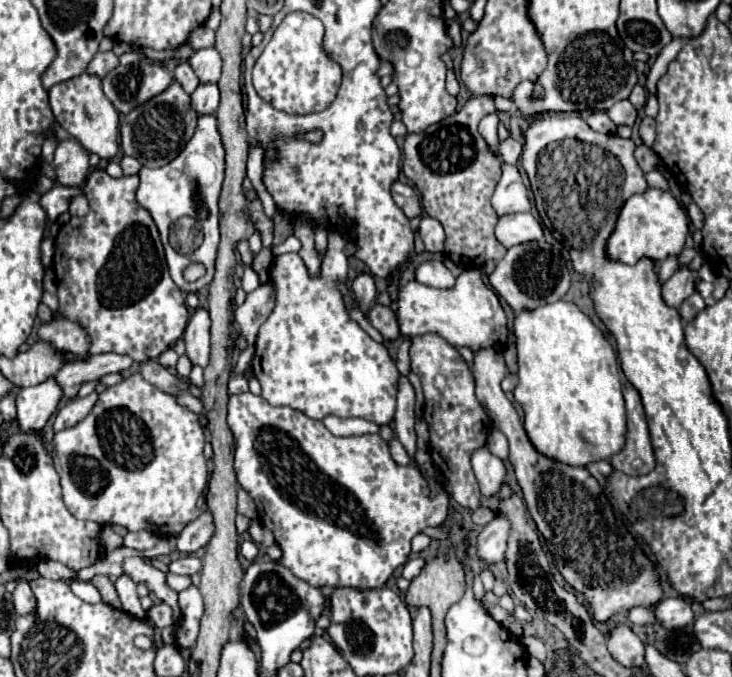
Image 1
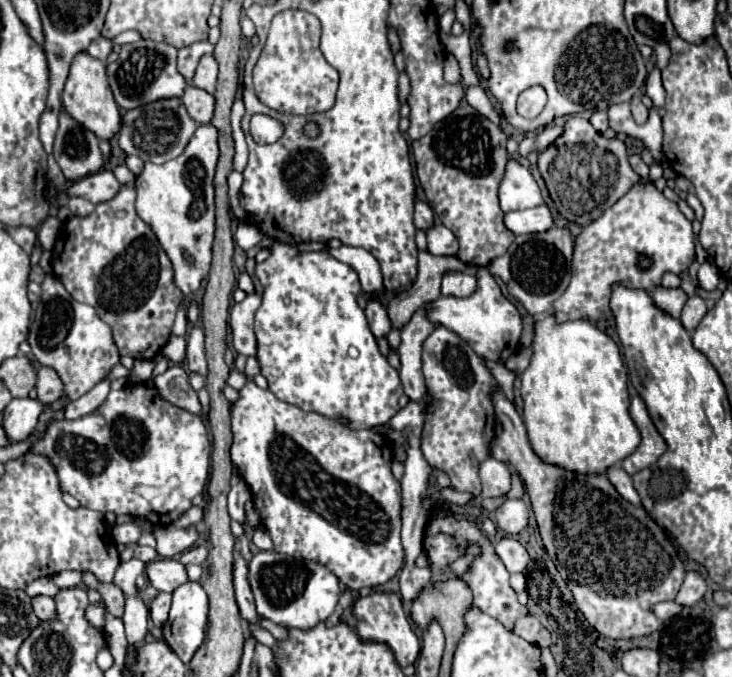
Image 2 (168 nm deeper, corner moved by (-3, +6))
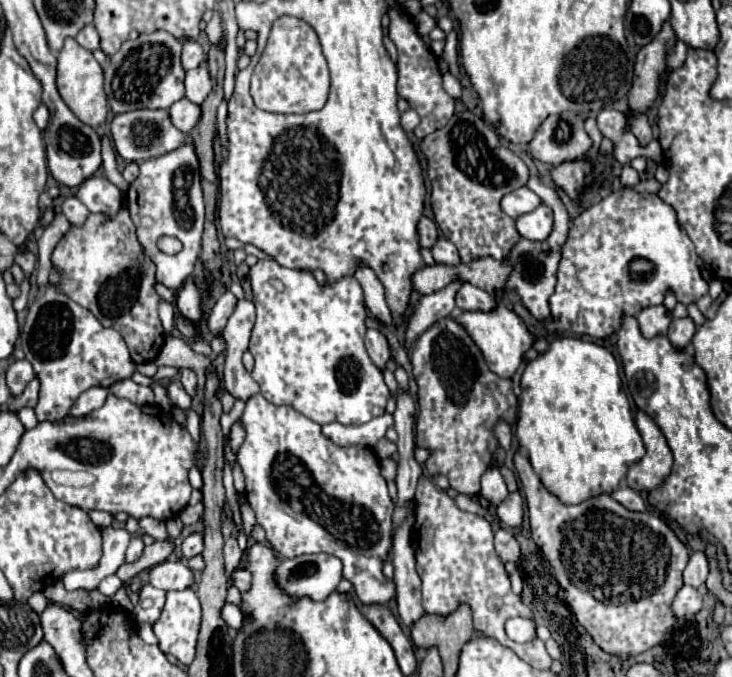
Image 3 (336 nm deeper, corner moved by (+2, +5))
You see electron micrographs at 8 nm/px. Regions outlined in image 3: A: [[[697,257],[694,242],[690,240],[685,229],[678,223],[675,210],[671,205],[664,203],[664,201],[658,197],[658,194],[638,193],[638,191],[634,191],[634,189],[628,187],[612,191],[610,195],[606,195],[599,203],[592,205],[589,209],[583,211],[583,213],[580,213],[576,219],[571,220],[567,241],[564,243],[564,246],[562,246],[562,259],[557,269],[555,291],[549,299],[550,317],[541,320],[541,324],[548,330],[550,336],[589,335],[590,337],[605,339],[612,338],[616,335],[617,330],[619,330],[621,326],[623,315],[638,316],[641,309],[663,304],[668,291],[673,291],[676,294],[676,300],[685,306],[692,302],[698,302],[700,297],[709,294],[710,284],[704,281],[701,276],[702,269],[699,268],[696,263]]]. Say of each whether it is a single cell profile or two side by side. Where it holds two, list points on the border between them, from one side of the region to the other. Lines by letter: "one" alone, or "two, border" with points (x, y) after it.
A: one

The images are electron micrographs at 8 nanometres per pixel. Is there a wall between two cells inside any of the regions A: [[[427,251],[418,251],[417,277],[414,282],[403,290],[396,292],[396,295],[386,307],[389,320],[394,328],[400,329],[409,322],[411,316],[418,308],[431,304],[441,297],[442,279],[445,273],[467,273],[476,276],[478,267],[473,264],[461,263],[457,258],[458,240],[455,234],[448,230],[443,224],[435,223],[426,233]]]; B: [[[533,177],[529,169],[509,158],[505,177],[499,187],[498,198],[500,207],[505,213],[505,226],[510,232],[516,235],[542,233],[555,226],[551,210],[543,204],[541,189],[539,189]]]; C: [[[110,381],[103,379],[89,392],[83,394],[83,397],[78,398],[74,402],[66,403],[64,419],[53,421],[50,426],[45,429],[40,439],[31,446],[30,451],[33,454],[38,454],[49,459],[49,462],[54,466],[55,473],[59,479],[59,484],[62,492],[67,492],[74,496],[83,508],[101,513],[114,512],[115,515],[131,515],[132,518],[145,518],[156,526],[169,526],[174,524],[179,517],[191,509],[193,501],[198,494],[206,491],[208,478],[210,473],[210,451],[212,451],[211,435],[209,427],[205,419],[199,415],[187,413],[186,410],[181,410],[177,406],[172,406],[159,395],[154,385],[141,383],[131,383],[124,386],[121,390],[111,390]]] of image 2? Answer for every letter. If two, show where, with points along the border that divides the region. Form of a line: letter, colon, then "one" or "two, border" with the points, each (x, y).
A: two, border (427, 251), (434, 255), (455, 255)
B: two, border (542, 204), (524, 209), (515, 209), (505, 213)
C: two, border (110, 389), (103, 401), (94, 410), (75, 419), (64, 419)

